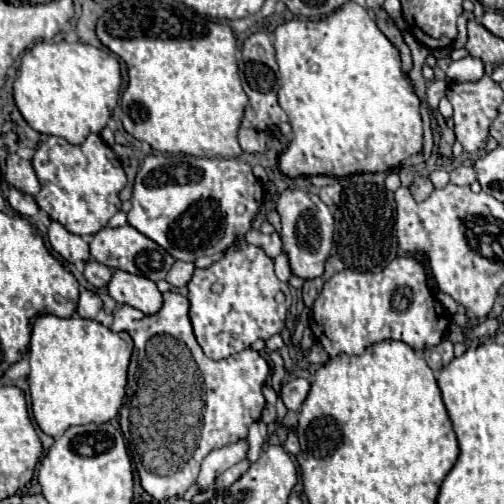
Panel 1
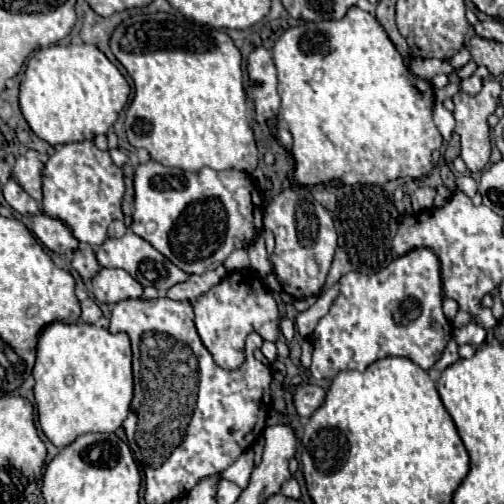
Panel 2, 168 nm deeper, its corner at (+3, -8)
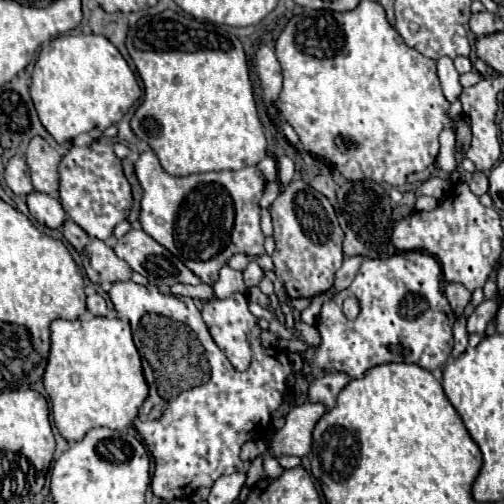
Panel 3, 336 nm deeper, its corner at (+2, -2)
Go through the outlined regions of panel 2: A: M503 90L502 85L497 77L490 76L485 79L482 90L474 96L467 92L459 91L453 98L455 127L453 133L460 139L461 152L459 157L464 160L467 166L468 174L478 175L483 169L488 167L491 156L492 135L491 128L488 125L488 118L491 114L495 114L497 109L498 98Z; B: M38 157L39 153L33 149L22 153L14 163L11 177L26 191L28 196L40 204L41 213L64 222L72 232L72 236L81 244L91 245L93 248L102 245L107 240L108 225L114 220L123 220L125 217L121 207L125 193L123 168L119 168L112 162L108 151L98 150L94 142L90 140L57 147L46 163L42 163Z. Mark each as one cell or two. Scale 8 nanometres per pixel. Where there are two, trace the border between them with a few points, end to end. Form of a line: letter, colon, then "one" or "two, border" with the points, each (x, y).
A: one
B: two, border (44, 163), (40, 174), (42, 193), (40, 203)

